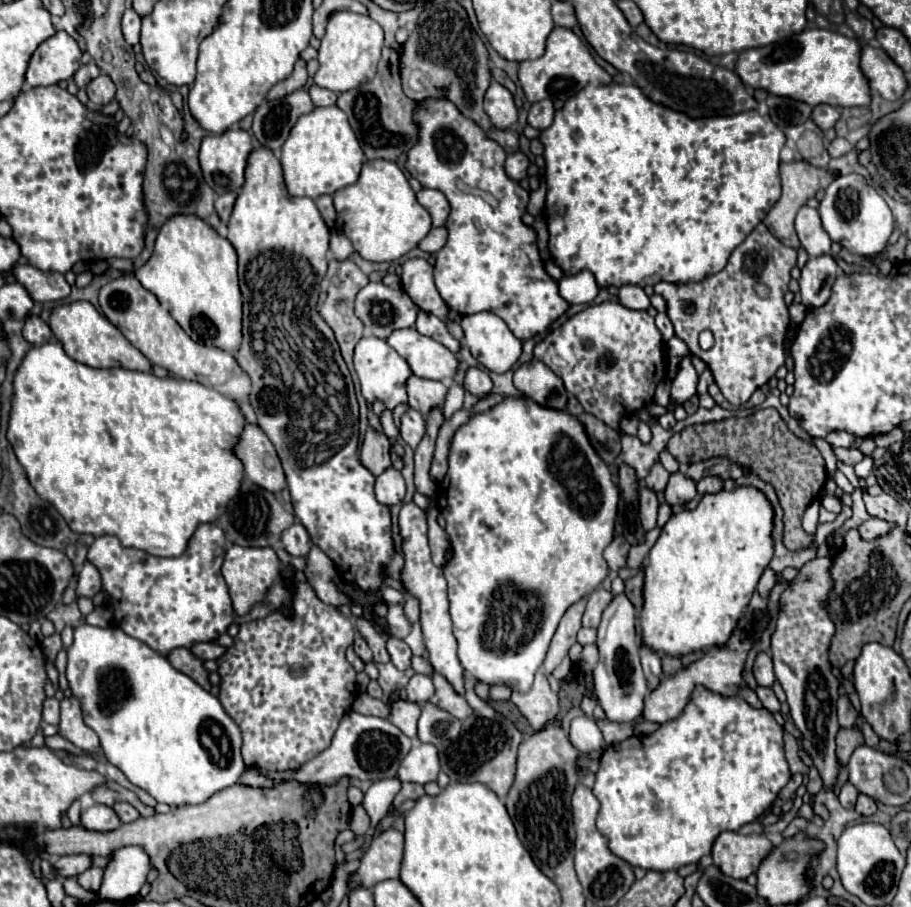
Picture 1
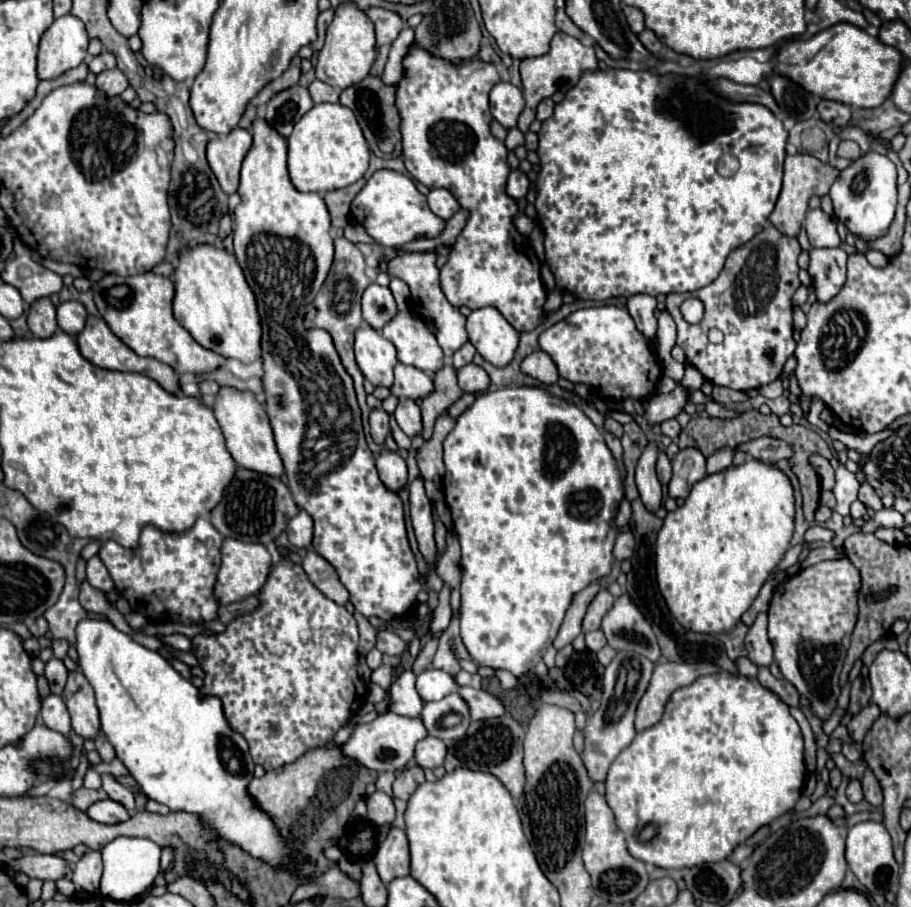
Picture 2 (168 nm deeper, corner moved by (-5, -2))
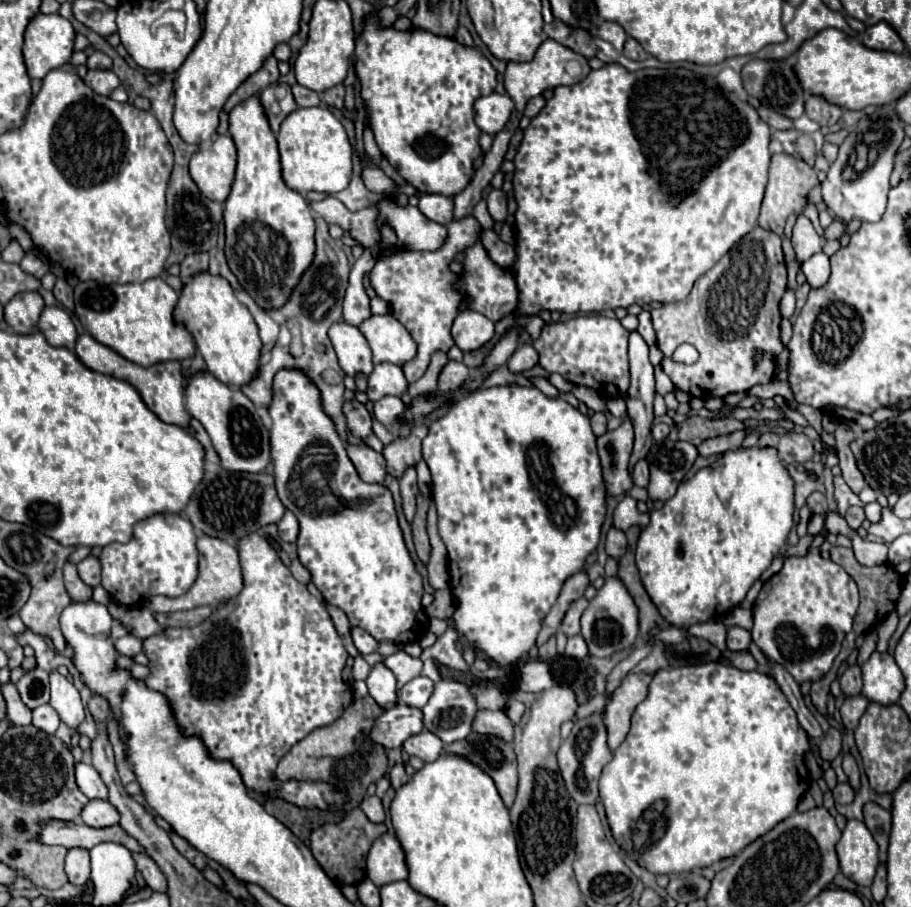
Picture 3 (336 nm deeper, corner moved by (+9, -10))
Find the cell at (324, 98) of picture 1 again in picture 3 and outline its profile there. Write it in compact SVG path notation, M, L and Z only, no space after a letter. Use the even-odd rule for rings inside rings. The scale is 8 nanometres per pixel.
M294 84L294 86L292 86L292 94L294 94L296 104L298 104L300 108L308 108L308 106L320 106L320 104L322 104L320 96L318 96L314 90L308 90L308 88L300 86L300 84Z

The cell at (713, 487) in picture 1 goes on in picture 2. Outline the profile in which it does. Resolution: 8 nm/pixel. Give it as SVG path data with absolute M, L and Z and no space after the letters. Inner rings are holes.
M720 448L720 450L716 450L716 452L708 458L708 474L726 470L726 468L732 464L734 454L736 454L734 448Z

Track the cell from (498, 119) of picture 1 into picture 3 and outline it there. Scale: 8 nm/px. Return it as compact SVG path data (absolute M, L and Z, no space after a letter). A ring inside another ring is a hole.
M492 92L488 96L480 96L474 102L474 120L482 132L494 136L506 126L512 110L514 102L510 96Z

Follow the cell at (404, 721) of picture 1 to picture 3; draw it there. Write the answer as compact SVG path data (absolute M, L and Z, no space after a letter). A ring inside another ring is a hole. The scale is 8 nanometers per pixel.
M376 664L370 672L370 676L366 678L370 696L380 704L380 708L388 710L394 708L398 702L398 686L396 686L396 678L394 674L384 666L384 664Z

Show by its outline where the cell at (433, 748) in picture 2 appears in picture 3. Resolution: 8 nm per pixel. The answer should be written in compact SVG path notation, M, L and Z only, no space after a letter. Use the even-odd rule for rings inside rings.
M424 730L424 732L420 732L420 734L412 736L412 738L408 738L402 748L404 748L410 756L418 756L418 758L424 760L424 762L432 762L432 760L436 760L436 756L442 754L444 744L442 744L442 740L440 740L438 736L434 736L432 732L426 732L426 730Z

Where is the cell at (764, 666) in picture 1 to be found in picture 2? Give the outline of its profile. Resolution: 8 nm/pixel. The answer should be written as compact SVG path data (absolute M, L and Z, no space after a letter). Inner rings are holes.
M760 612L756 616L754 624L750 626L750 630L746 632L746 638L744 638L744 646L748 650L748 658L756 666L770 666L774 662L772 644L770 644L768 634L766 634L766 624L768 624L768 618L766 618L764 612Z

